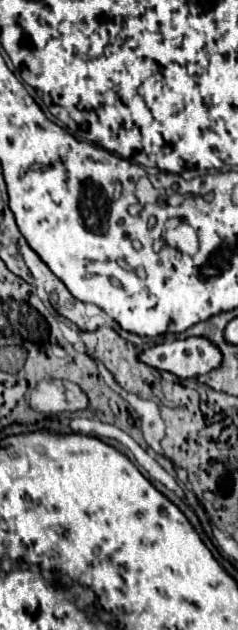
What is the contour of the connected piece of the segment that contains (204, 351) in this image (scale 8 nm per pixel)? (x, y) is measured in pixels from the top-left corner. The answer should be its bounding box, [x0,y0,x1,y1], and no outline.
[138,337,222,379]

